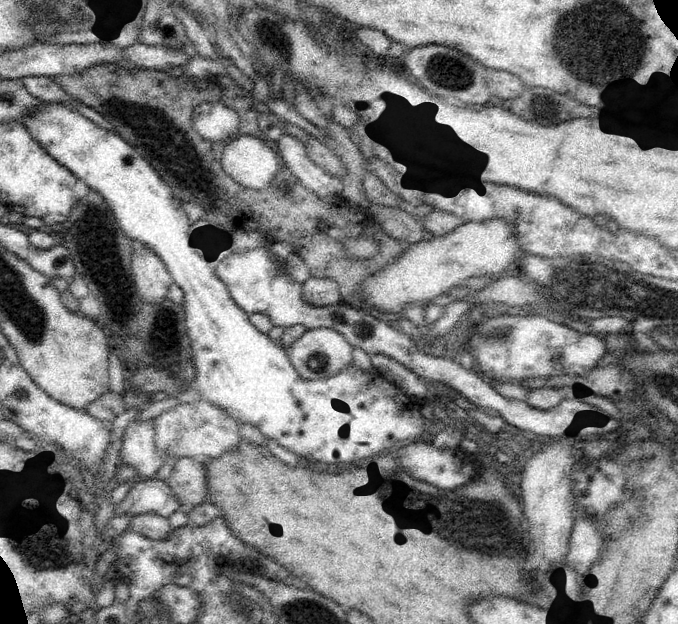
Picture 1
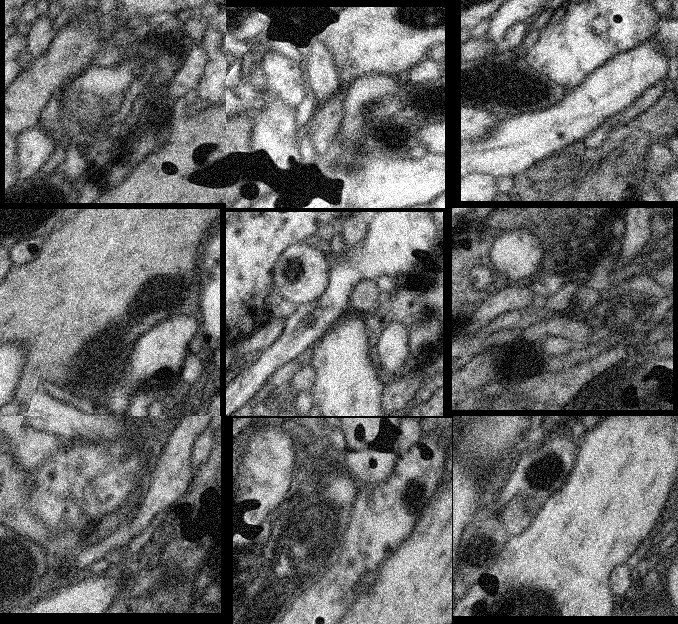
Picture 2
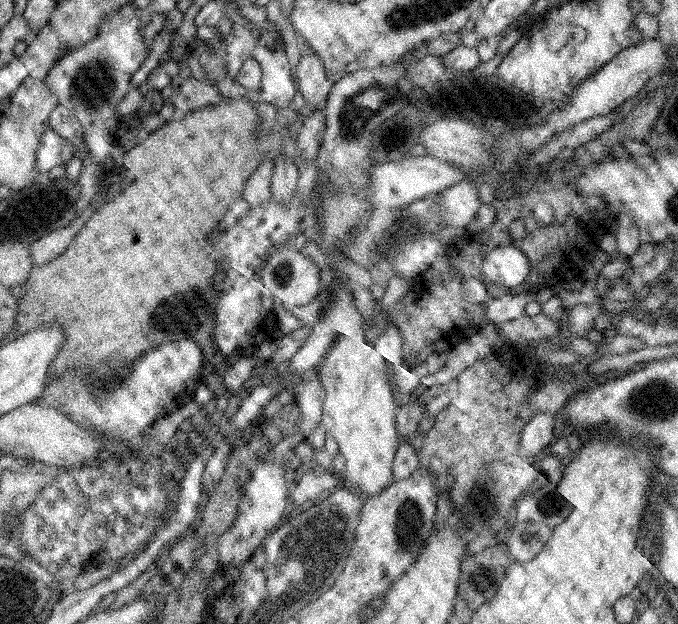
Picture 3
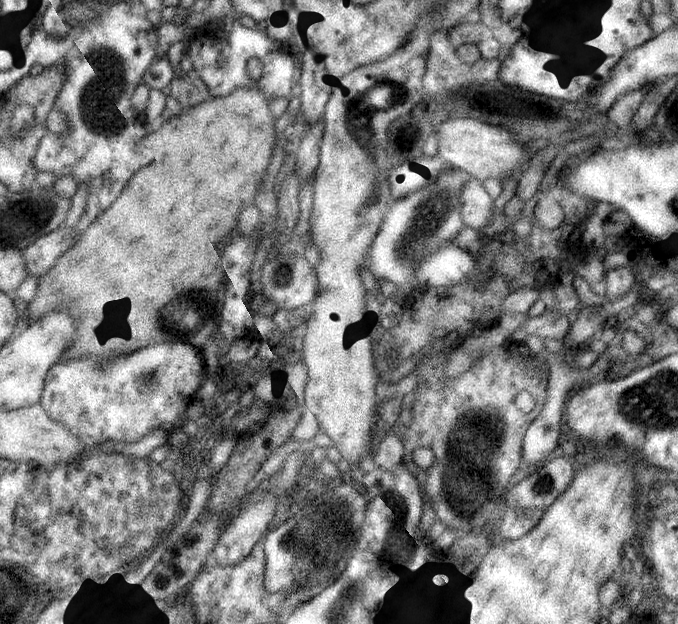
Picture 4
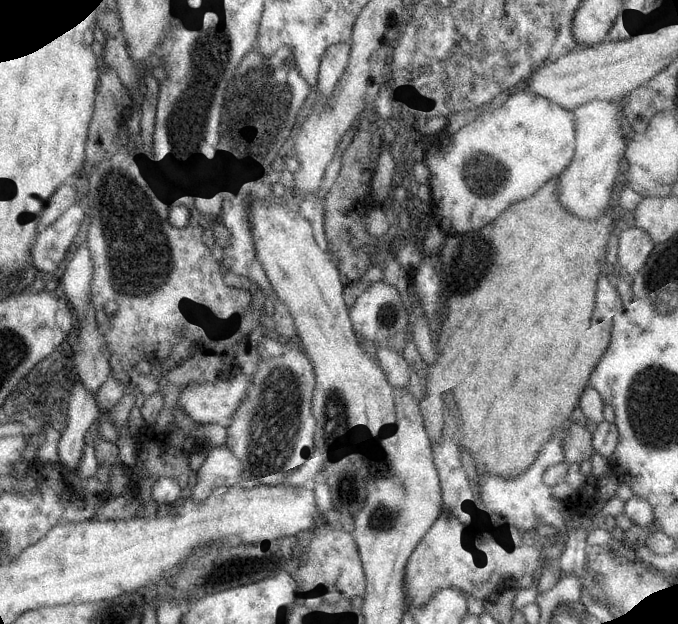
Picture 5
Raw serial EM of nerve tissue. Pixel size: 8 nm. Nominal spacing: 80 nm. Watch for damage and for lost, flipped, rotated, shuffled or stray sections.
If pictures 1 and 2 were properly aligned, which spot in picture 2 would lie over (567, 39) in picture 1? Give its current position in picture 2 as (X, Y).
(534, 592)

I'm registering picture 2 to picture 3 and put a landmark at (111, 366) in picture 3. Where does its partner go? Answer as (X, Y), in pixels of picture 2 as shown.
(103, 345)

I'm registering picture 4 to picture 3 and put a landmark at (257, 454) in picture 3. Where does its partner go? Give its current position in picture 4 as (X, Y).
(254, 456)

